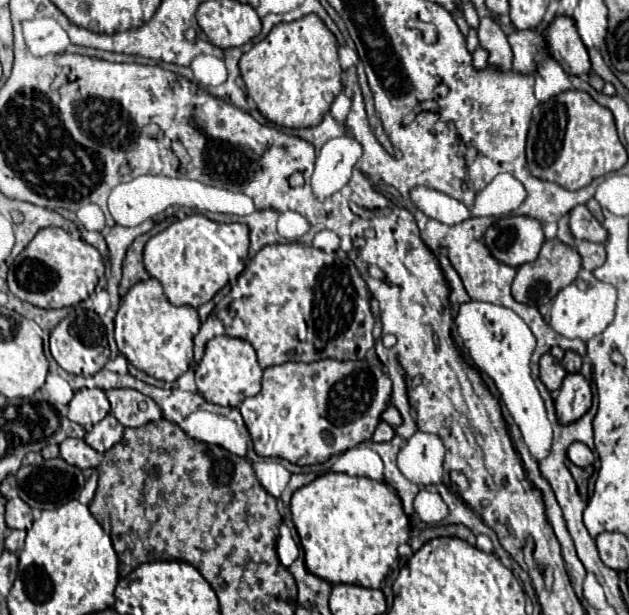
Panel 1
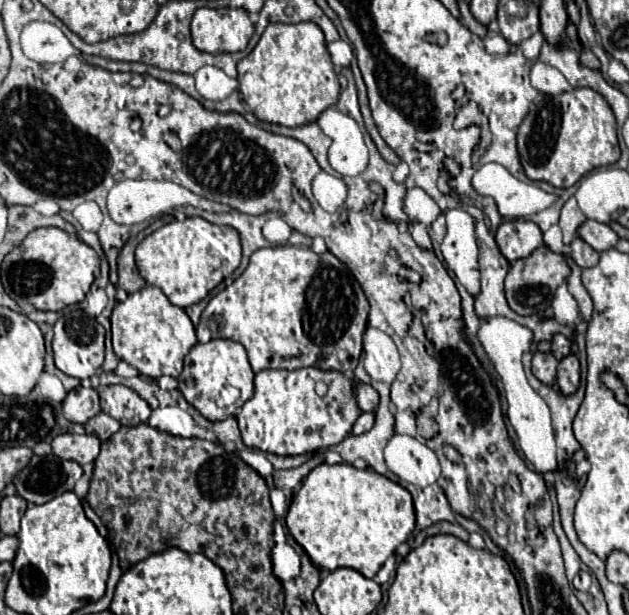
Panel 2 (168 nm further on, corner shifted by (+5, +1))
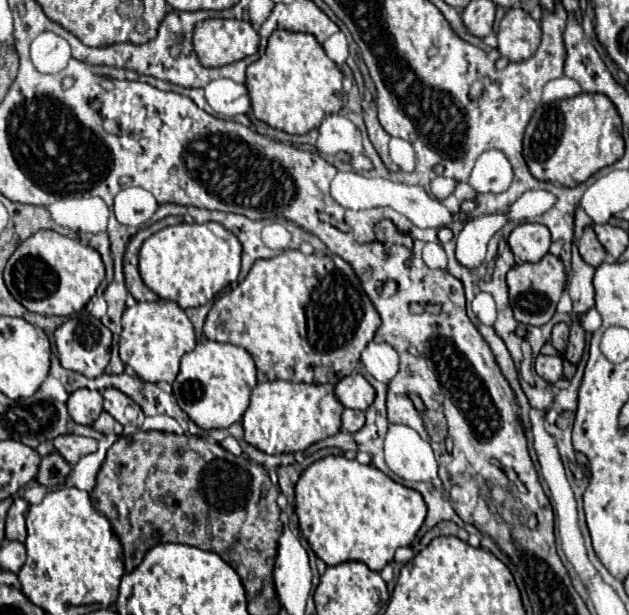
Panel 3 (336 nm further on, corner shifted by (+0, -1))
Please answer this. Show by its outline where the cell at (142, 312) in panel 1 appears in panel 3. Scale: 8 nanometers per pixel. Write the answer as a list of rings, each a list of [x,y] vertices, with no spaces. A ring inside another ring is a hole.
[[[154,301],[154,303],[136,303],[128,307],[122,315],[122,333],[120,333],[120,359],[124,365],[130,365],[142,381],[174,383],[180,371],[180,359],[184,353],[196,347],[194,327],[186,313],[174,301]]]

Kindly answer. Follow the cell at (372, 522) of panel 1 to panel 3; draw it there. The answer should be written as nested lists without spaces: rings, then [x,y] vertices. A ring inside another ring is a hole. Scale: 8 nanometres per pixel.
[[[326,455],[312,463],[296,481],[294,495],[302,537],[326,565],[362,561],[380,571],[398,547],[412,545],[426,517],[426,503],[418,491],[344,455]]]

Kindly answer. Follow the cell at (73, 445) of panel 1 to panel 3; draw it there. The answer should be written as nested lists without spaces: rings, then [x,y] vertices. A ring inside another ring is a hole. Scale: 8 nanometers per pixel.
[[[60,435],[54,439],[54,447],[56,451],[70,463],[76,465],[78,459],[86,453],[96,451],[98,443],[90,437],[78,437],[78,435]]]

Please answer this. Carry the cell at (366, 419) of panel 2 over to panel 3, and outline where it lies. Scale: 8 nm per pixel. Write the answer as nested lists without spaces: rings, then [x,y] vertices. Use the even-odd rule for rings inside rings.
[[[344,409],[342,411],[342,427],[350,433],[358,431],[364,425],[364,421],[366,421],[364,411],[356,411],[356,409]]]

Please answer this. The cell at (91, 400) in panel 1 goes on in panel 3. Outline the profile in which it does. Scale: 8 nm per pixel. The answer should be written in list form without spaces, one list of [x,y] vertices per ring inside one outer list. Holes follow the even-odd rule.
[[[76,389],[68,397],[68,413],[80,425],[92,425],[102,413],[102,395],[90,389]]]

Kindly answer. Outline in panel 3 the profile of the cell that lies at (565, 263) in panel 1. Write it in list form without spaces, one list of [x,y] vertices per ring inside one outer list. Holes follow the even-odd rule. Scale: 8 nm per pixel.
[[[548,253],[538,263],[514,265],[506,275],[506,283],[510,289],[510,307],[514,311],[516,321],[520,321],[524,325],[544,325],[556,313],[556,303],[566,285],[566,271],[564,271],[562,261]]]

